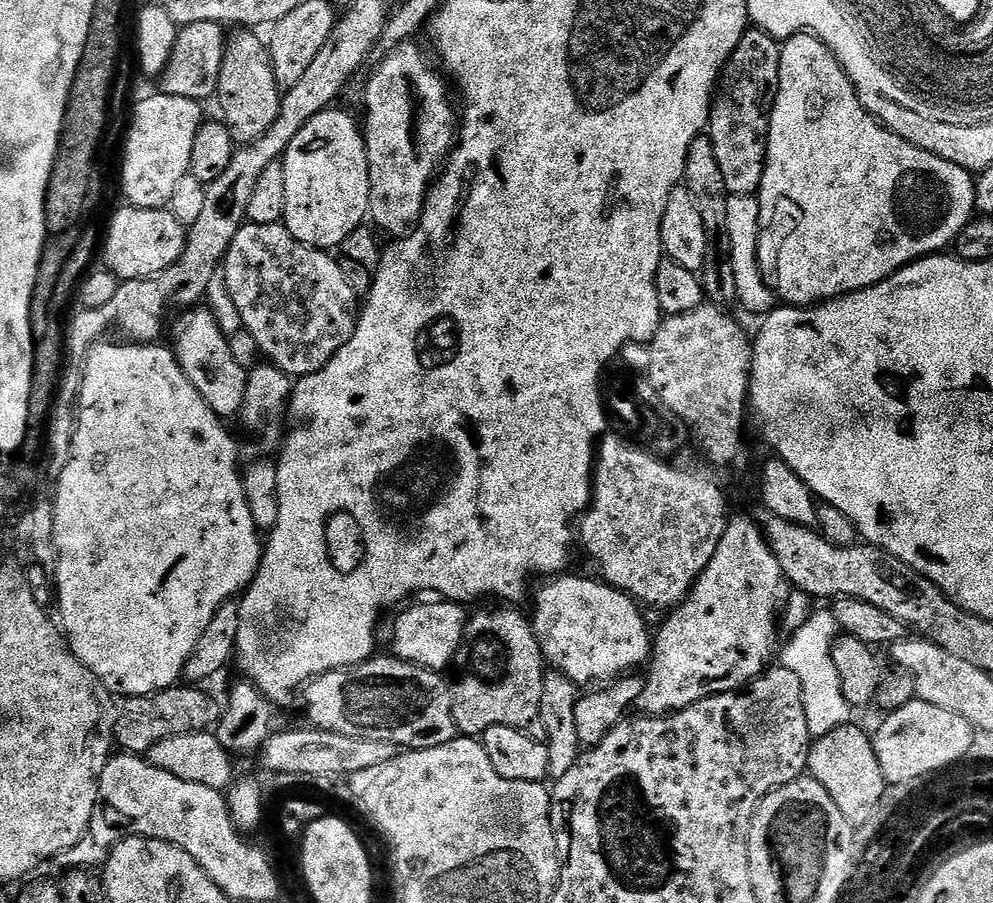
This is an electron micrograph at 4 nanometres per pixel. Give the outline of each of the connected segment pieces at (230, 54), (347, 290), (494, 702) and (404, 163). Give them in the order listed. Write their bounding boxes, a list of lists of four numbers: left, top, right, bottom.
[[215,30,282,145],[222,223,359,378],[451,606,546,738],[362,42,458,238]]

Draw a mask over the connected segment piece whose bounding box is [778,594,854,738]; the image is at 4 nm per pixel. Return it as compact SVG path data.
M803 594L789 595L786 600L786 607L782 612L782 620L789 624L792 628L800 628L788 641L784 644L784 649L779 649L779 663L786 670L790 670L790 674L795 674L798 682L802 682L802 702L806 710L806 726L808 727L809 737L815 738L830 734L830 730L838 730L841 726L849 723L853 719L854 709L852 705L846 702L846 694L842 694L842 682L838 678L838 672L834 670L832 662L832 644L836 641L838 629L836 620L832 617L831 611L816 612L808 620L808 603L809 597Z

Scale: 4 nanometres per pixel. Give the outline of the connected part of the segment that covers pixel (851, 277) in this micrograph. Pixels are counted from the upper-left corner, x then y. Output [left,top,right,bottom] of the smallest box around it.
[758,32,976,306]

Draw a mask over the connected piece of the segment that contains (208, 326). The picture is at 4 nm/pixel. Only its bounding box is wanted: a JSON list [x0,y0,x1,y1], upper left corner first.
[170,306,245,418]

